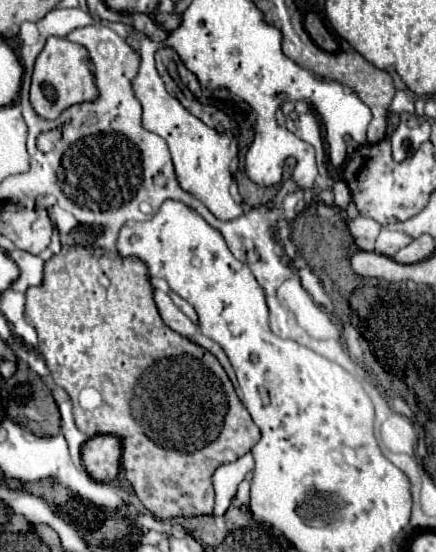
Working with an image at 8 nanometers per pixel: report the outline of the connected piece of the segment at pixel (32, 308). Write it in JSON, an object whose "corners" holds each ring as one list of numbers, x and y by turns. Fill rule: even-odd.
{"corners":[[62,245,62,251,46,261,42,285,26,291,26,321,38,333,38,349,46,359,54,383,66,389,74,403,78,429,88,437,116,435,122,439,124,477,134,487,138,499,160,519,210,515,214,507,212,473,218,465,236,461,248,453,258,443,260,431,218,359,204,347,172,331,160,319,146,263,138,257,110,257,86,245],[82,389,96,389,102,397,100,407,92,411,82,409,78,401]]}

